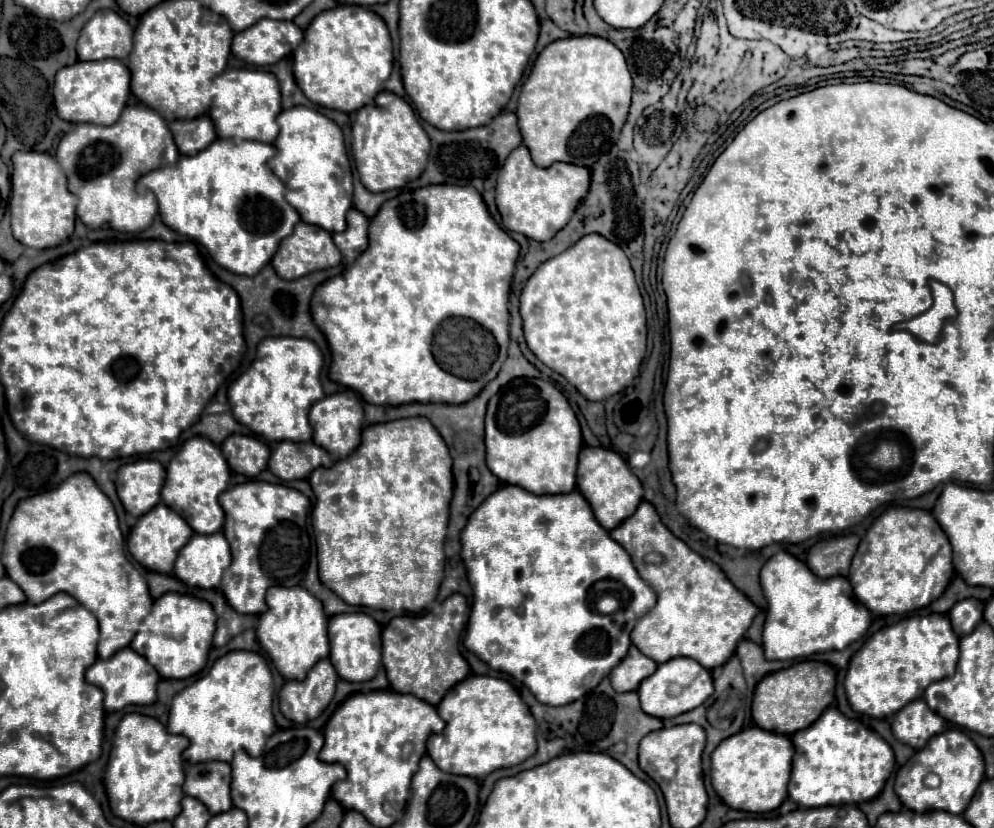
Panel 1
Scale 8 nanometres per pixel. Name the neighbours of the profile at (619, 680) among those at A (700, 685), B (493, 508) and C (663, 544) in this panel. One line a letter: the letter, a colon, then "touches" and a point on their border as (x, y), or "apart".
A: touches (648, 677)
B: touches (620, 662)
C: touches (644, 654)

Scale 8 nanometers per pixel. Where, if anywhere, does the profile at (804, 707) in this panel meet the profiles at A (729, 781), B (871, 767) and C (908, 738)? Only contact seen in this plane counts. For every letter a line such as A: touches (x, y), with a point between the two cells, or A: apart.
A: touches (773, 732)
B: touches (812, 723)
C: apart

